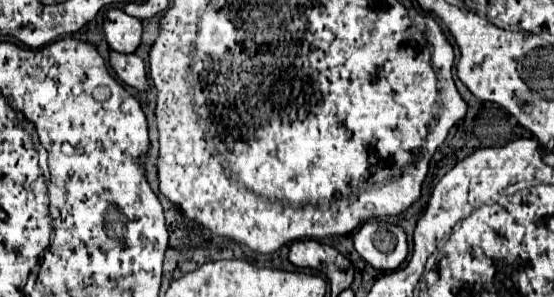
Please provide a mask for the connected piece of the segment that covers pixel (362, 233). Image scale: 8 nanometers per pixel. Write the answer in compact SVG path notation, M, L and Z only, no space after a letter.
M368 221L354 235L354 249L380 271L394 271L408 255L406 233L390 221Z

